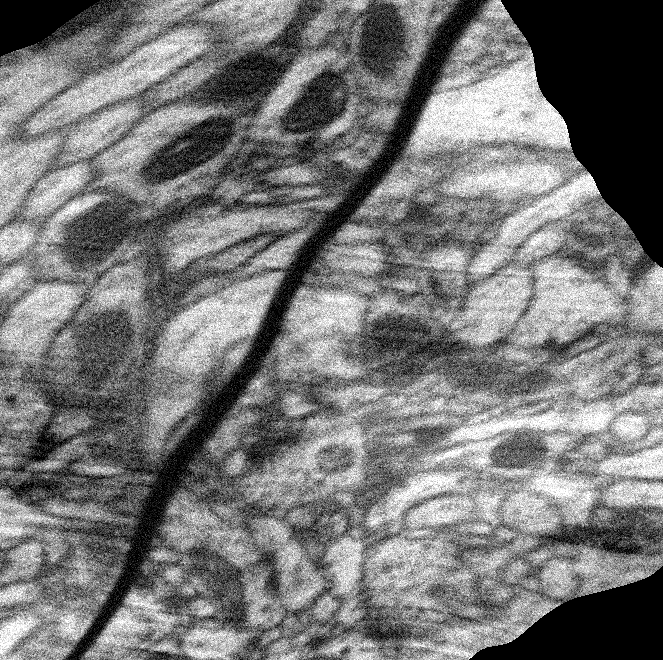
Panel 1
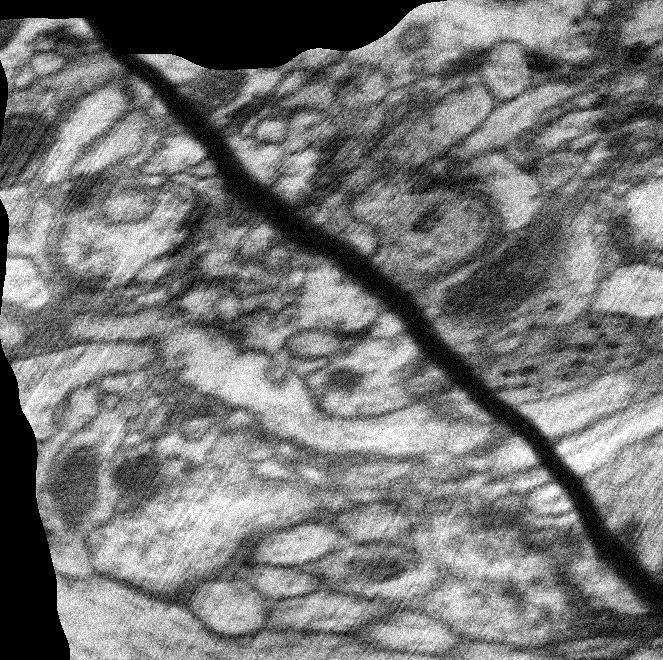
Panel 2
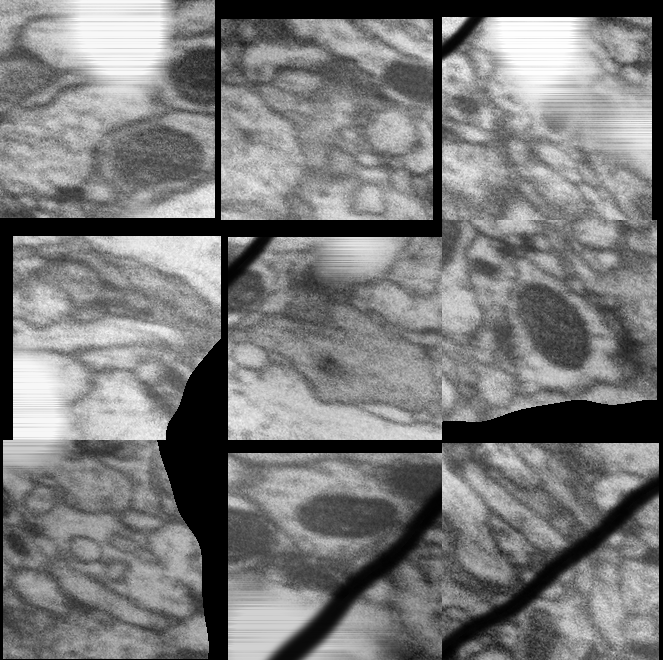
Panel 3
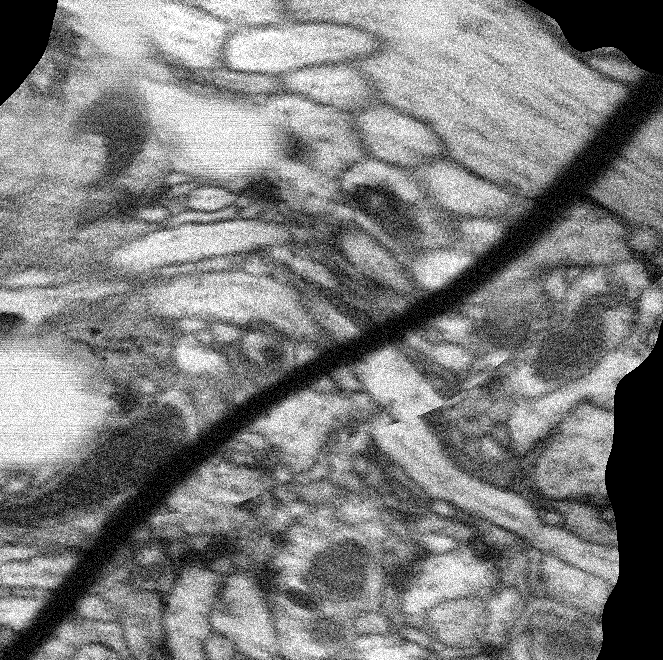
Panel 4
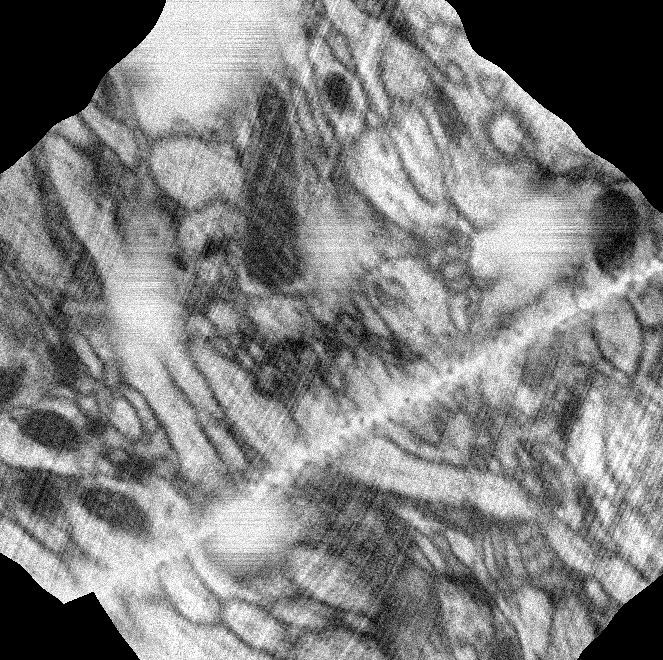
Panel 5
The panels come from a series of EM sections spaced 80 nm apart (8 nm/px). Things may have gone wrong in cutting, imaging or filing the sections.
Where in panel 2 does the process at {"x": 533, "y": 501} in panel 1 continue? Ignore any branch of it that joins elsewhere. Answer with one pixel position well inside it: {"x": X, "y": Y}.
{"x": 507, "y": 69}

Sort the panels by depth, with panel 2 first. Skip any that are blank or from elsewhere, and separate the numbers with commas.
2, 4, 5, 1, 3

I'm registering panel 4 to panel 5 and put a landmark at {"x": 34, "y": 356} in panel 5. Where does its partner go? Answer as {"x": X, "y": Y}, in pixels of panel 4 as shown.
{"x": 112, "y": 176}

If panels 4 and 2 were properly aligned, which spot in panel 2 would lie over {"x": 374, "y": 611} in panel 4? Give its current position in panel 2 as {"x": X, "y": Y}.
{"x": 210, "y": 179}

